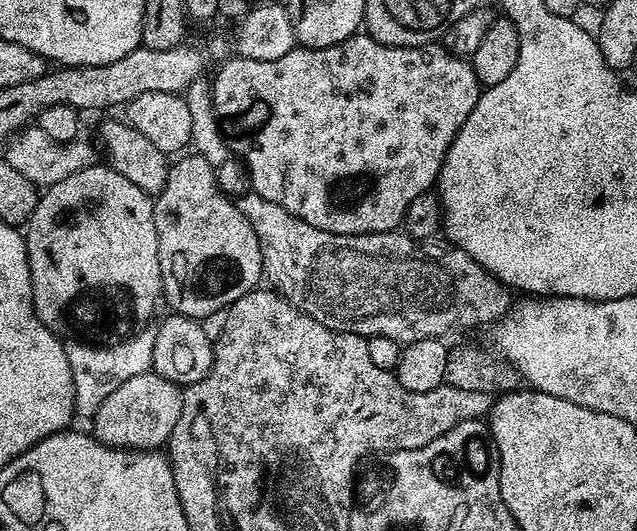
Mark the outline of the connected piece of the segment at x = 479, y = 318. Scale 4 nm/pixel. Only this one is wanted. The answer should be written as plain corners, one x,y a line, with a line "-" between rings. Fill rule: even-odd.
248,193
242,199
238,198
236,204
239,210
249,218
249,224
255,229
255,237
259,237
259,249
261,250
261,265
266,276
269,275
274,279
276,290
285,296
292,307
298,307
307,317
315,317
315,321
319,321
319,325
327,325
327,329
332,331
342,331
343,333
355,333
356,335
379,337
391,337
391,341
399,344
414,343
415,341
423,341
424,339
439,339
448,336
448,331
453,331
458,327
459,330
465,331
468,327
485,327
496,325
511,306
510,288
498,281
491,273
487,273
487,269
483,269
483,265
479,265
479,261
475,261
466,251
454,247
448,241
422,241
413,239
411,236
402,233
400,230
384,231
383,233
371,233
370,235
340,235
339,233
327,233
323,229
315,229
311,225
307,225
307,221
303,221
299,217
295,217
291,213
287,213
287,209
283,209
279,205
275,205
266,199
260,199
256,193

